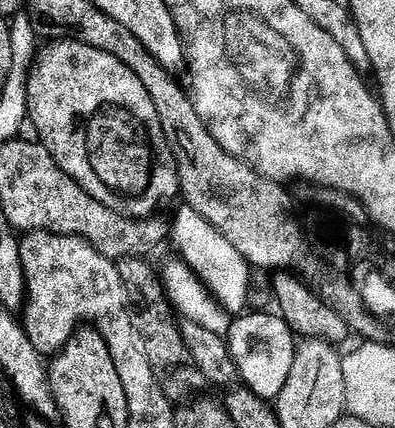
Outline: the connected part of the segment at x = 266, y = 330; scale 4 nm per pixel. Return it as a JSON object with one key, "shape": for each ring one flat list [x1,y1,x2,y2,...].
{"shape":[[274,312,250,313,236,316,232,320,231,328,225,334,227,346,242,384,252,389,259,397,276,399,289,379,297,348,297,337,283,318]]}

